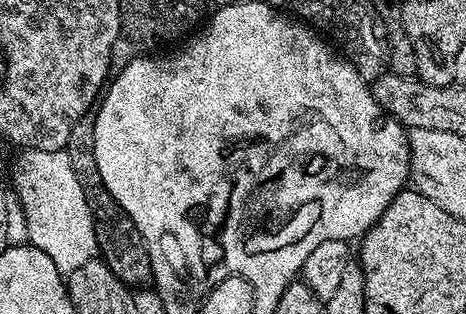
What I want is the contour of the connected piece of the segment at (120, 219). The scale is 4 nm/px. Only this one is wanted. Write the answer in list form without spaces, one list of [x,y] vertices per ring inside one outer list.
[[[85,119],[75,121],[75,129],[71,129],[71,137],[67,137],[65,150],[70,158],[75,177],[85,188],[87,205],[93,215],[94,232],[97,235],[97,250],[100,258],[105,260],[106,265],[123,281],[130,289],[141,289],[152,284],[153,270],[151,269],[151,257],[147,253],[147,245],[135,229],[135,221],[123,213],[123,209],[107,193],[107,189],[101,185],[99,177],[99,165],[95,165],[95,133],[92,129],[87,129]]]

